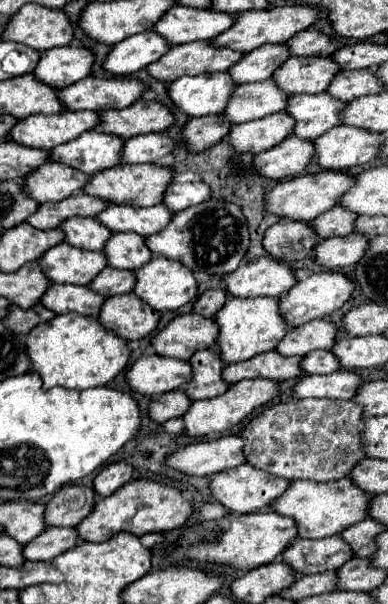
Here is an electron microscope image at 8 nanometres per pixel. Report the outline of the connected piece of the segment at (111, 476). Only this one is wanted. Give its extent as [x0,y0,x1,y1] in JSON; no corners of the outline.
[93,461,135,497]

